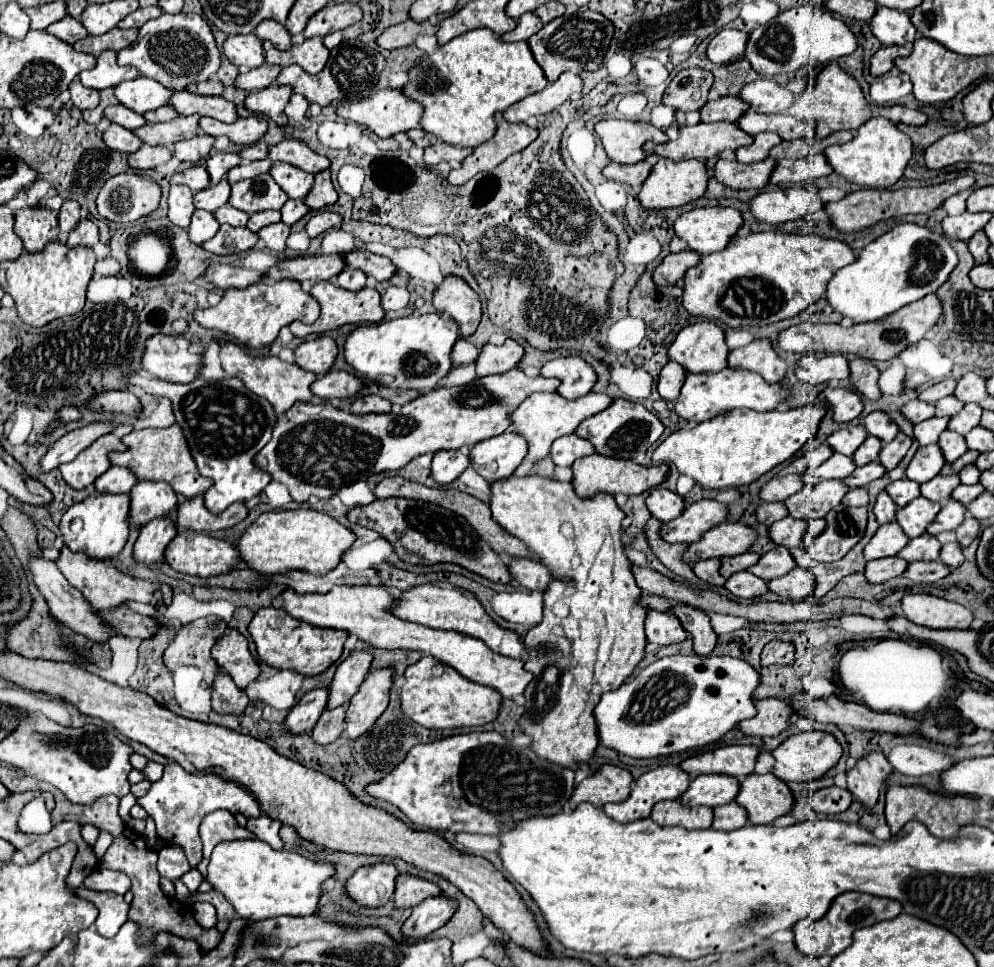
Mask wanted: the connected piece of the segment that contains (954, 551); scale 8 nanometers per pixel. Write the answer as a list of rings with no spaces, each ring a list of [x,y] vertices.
[[[954,541],[954,543],[946,543],[942,545],[942,551],[940,551],[940,561],[944,565],[948,565],[950,569],[956,569],[964,563],[964,555],[962,555],[962,547]]]

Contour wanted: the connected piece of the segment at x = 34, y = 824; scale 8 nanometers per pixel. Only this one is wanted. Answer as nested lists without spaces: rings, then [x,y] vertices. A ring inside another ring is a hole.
[[[42,797],[32,799],[18,817],[18,831],[20,833],[48,833],[54,827],[52,815],[44,805]]]

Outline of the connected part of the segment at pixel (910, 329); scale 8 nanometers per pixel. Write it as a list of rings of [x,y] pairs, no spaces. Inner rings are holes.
[[[932,293],[916,303],[910,303],[896,313],[890,313],[888,317],[880,321],[870,321],[870,323],[860,323],[852,325],[850,329],[844,329],[840,325],[814,325],[814,323],[800,323],[784,333],[780,333],[780,347],[784,351],[820,351],[820,353],[856,353],[858,357],[870,359],[870,361],[892,361],[898,353],[902,353],[906,347],[918,343],[928,335],[932,325],[942,317],[942,303],[940,299]]]

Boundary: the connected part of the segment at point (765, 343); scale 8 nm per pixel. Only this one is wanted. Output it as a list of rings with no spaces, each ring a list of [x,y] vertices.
[[[756,339],[746,347],[730,351],[728,365],[732,369],[754,371],[768,383],[778,383],[786,375],[786,361],[772,349],[770,339]]]

